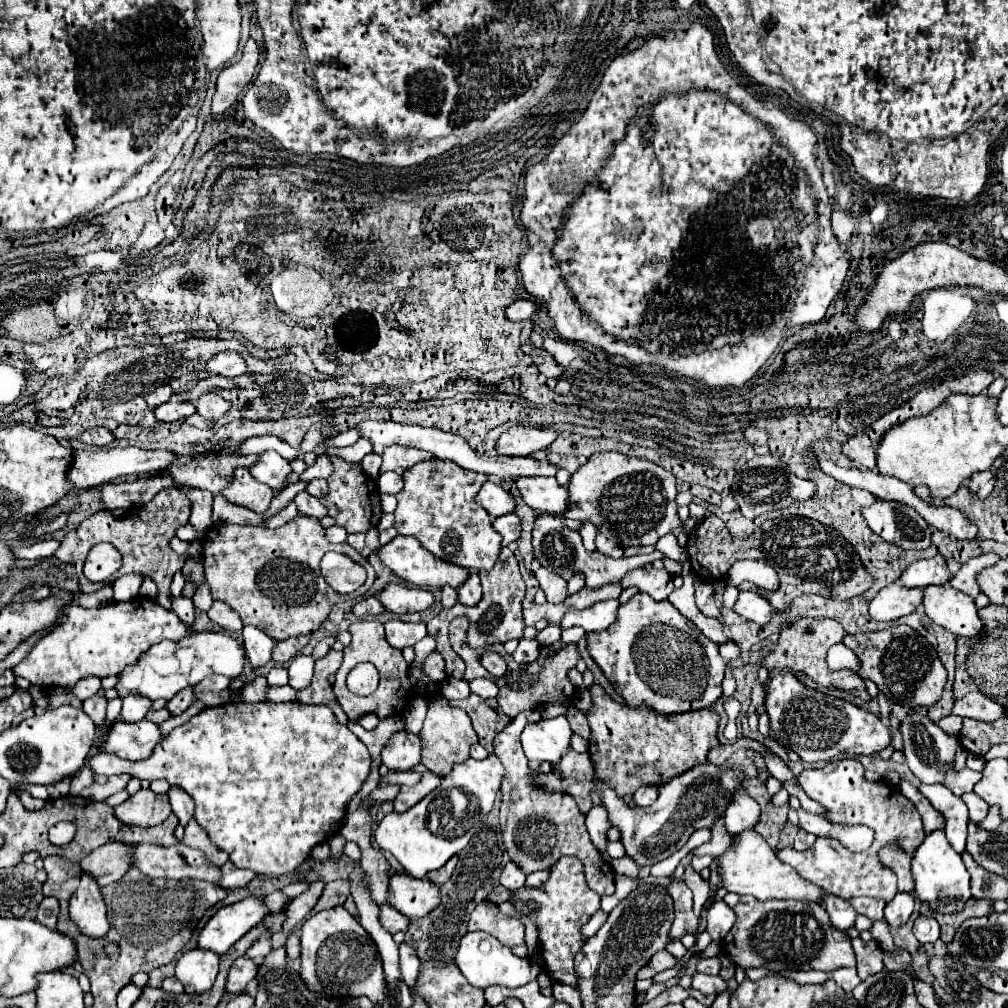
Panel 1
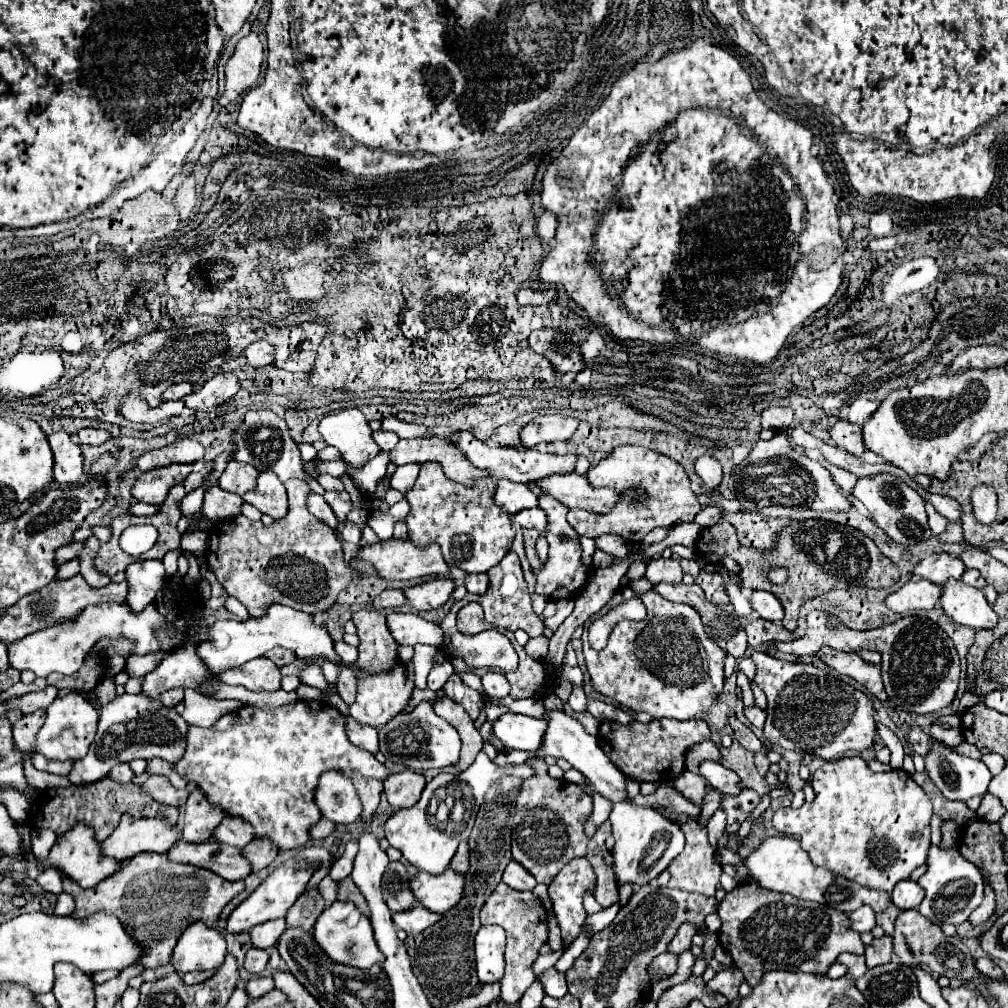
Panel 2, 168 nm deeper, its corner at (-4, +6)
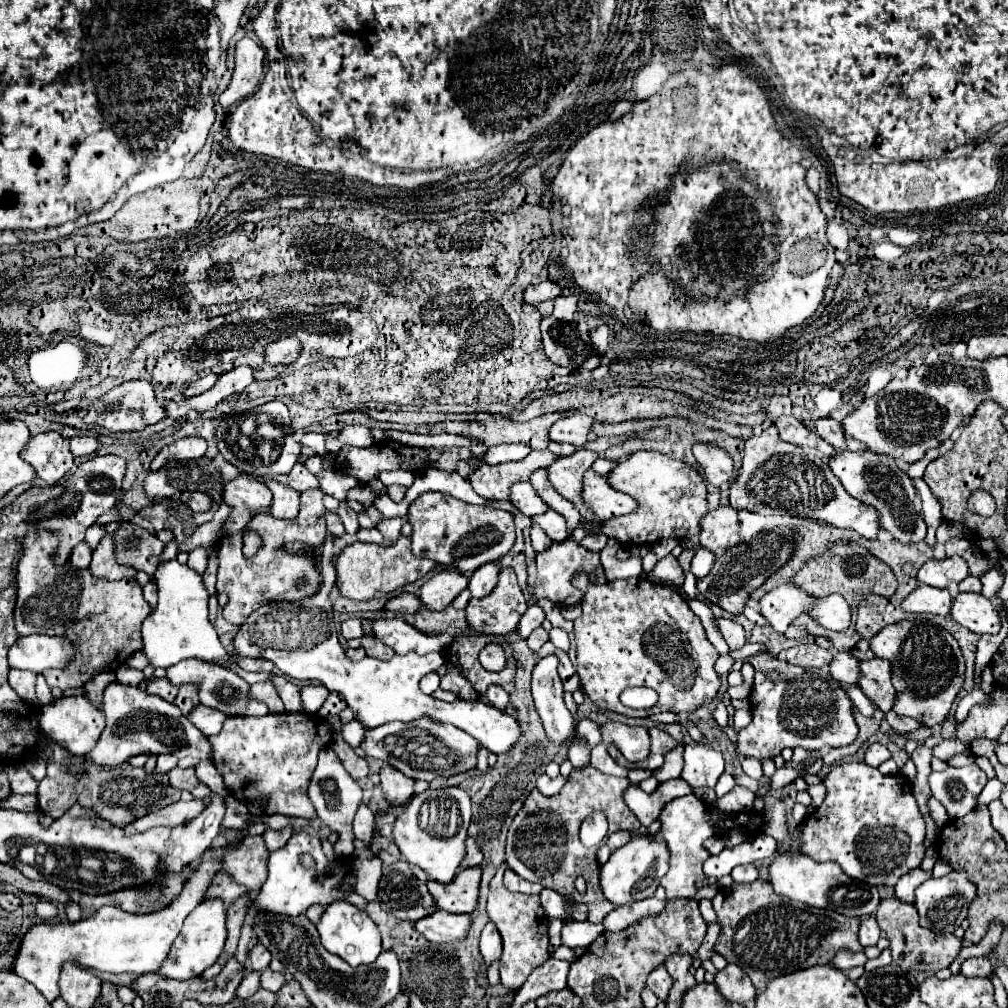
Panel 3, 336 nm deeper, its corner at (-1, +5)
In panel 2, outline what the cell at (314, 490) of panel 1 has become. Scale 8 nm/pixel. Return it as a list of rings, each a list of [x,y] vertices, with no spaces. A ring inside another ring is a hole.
[[[326,491],[324,493],[324,499],[328,501],[328,505],[332,507],[332,511],[336,513],[338,521],[344,523],[348,511],[352,509],[352,503],[350,503],[350,497],[346,491]]]

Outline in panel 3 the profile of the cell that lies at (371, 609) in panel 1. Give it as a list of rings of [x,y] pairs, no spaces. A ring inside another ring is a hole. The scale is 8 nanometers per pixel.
[[[403,592],[403,594],[395,596],[395,598],[391,598],[385,608],[391,610],[391,612],[409,612],[409,614],[413,614],[413,612],[417,612],[421,606],[423,606],[423,604],[421,604],[421,600],[419,600],[417,594]]]

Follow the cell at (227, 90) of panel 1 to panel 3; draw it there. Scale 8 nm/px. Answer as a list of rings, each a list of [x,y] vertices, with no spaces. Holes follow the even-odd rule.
[[[241,38],[235,52],[235,70],[229,88],[221,94],[219,102],[223,108],[233,106],[235,102],[251,96],[263,80],[263,58],[265,50],[257,46],[251,38]]]

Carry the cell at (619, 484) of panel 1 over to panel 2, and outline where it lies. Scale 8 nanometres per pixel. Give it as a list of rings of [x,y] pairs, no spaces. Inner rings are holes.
[[[614,447],[606,459],[588,469],[586,477],[592,487],[612,487],[620,493],[620,501],[606,515],[592,513],[586,509],[568,511],[568,523],[578,531],[578,535],[586,535],[592,539],[604,533],[614,533],[630,543],[638,543],[648,531],[656,527],[670,529],[678,523],[694,521],[696,513],[702,509],[702,505],[690,489],[690,481],[682,465],[646,447]]]

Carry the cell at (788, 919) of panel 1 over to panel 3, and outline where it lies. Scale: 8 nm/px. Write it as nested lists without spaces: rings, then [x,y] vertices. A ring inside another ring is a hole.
[[[759,878],[759,880],[755,880],[755,882],[749,882],[749,884],[747,884],[747,882],[741,882],[741,884],[731,884],[727,890],[721,890],[721,892],[719,892],[719,894],[713,898],[713,908],[715,908],[717,916],[719,916],[719,920],[727,920],[727,934],[721,934],[721,936],[719,936],[719,940],[717,940],[717,944],[715,944],[715,952],[717,952],[717,954],[721,954],[721,956],[725,956],[725,958],[727,958],[727,962],[735,962],[735,964],[737,964],[737,966],[739,966],[739,968],[741,968],[741,970],[743,970],[743,972],[745,972],[745,974],[751,978],[751,982],[755,984],[757,992],[763,992],[763,990],[765,990],[765,984],[767,984],[771,978],[777,978],[777,976],[783,976],[783,974],[791,974],[791,972],[797,972],[797,970],[805,970],[805,968],[811,968],[811,966],[817,966],[817,964],[829,964],[829,962],[833,960],[835,952],[837,952],[837,950],[841,950],[841,948],[847,948],[847,950],[851,950],[851,952],[859,952],[859,950],[863,950],[863,946],[859,944],[859,938],[857,938],[857,930],[859,930],[859,924],[861,924],[861,920],[859,920],[859,918],[847,918],[847,916],[841,916],[841,914],[837,914],[837,912],[831,912],[831,910],[819,910],[819,908],[811,908],[811,906],[807,906],[807,904],[803,904],[803,902],[795,902],[795,900],[789,900],[789,898],[785,898],[785,896],[779,896],[779,894],[775,894],[775,892],[773,892],[773,888],[771,888],[771,882],[767,882],[767,880],[761,880],[761,878]],[[723,894],[727,894],[727,906],[717,910],[717,908],[715,908],[715,904],[717,904],[719,900],[721,900],[721,904],[723,904]]]

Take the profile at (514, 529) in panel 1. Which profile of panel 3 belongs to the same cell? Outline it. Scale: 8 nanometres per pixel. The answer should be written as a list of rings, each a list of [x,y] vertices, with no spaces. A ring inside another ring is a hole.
[[[549,510],[549,512],[545,512],[545,514],[537,516],[537,518],[533,518],[533,522],[539,524],[549,534],[549,538],[555,540],[555,542],[561,542],[561,540],[565,540],[569,536],[569,528],[567,528],[565,518],[561,514],[553,512],[553,510]]]

